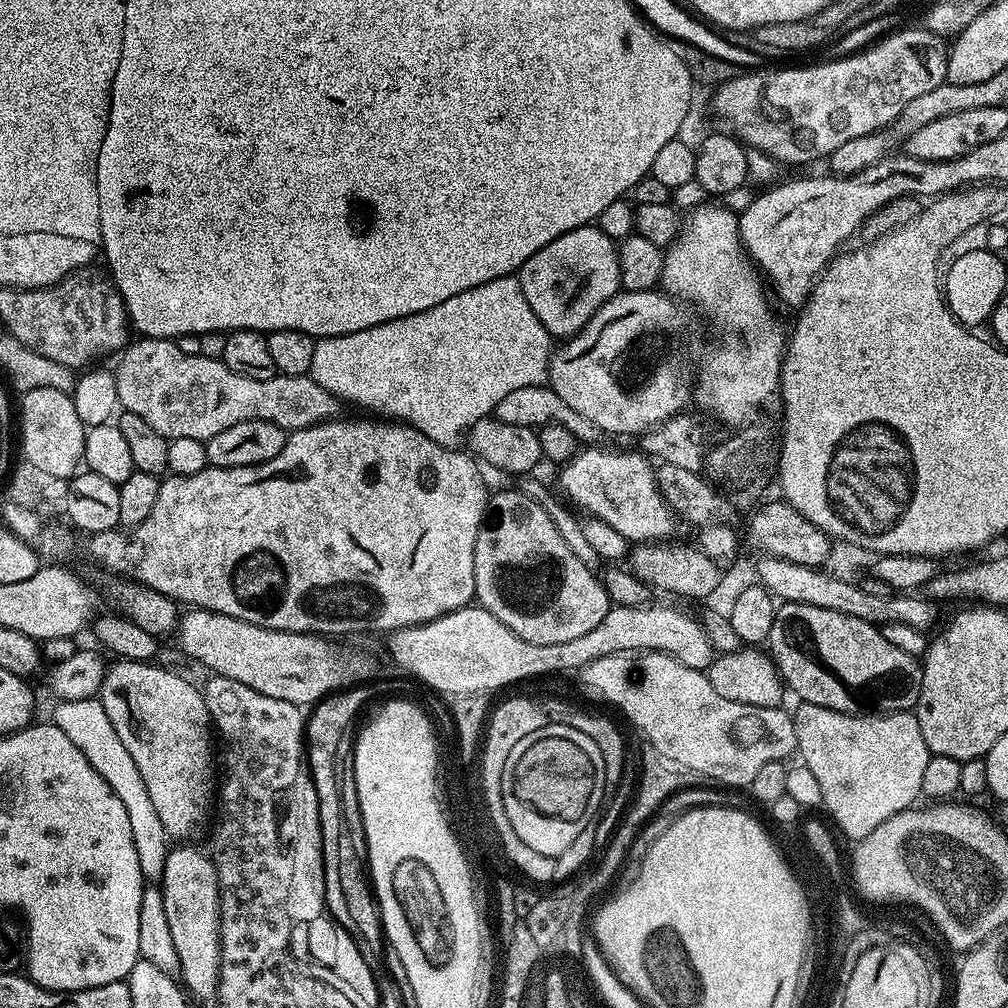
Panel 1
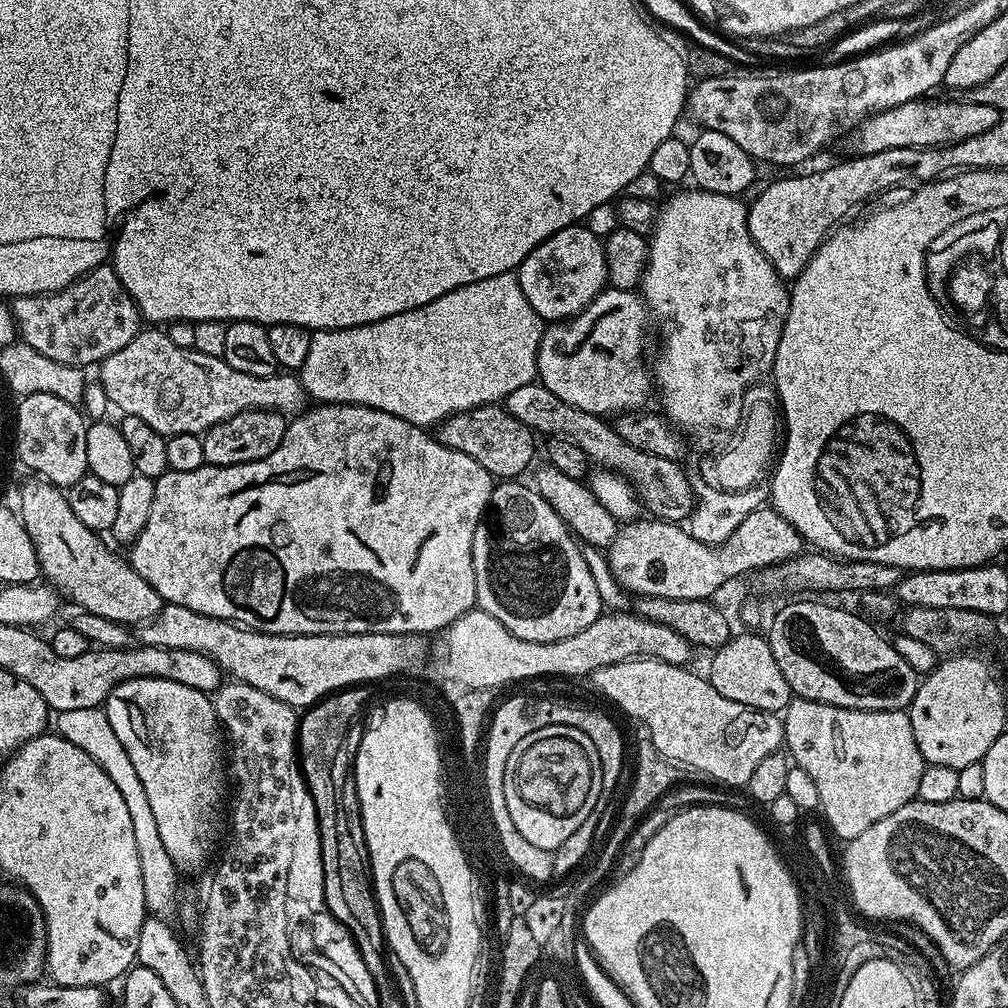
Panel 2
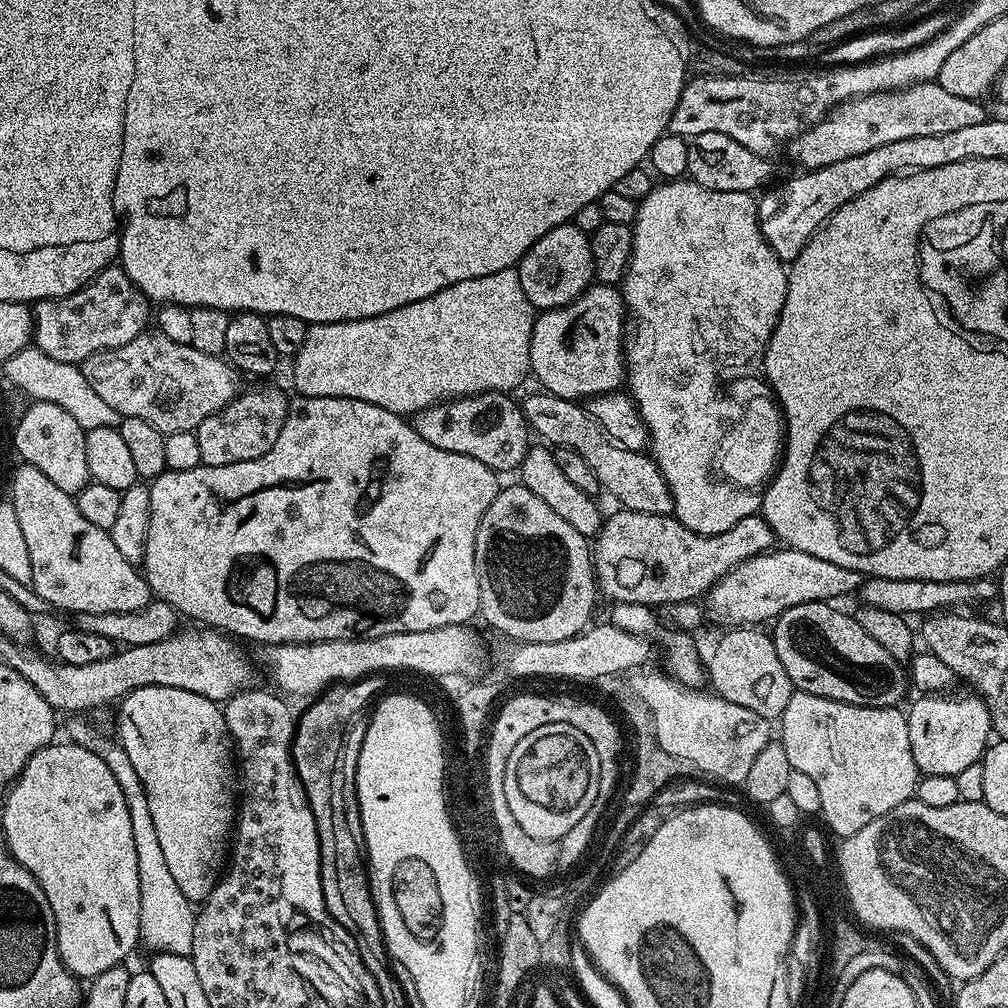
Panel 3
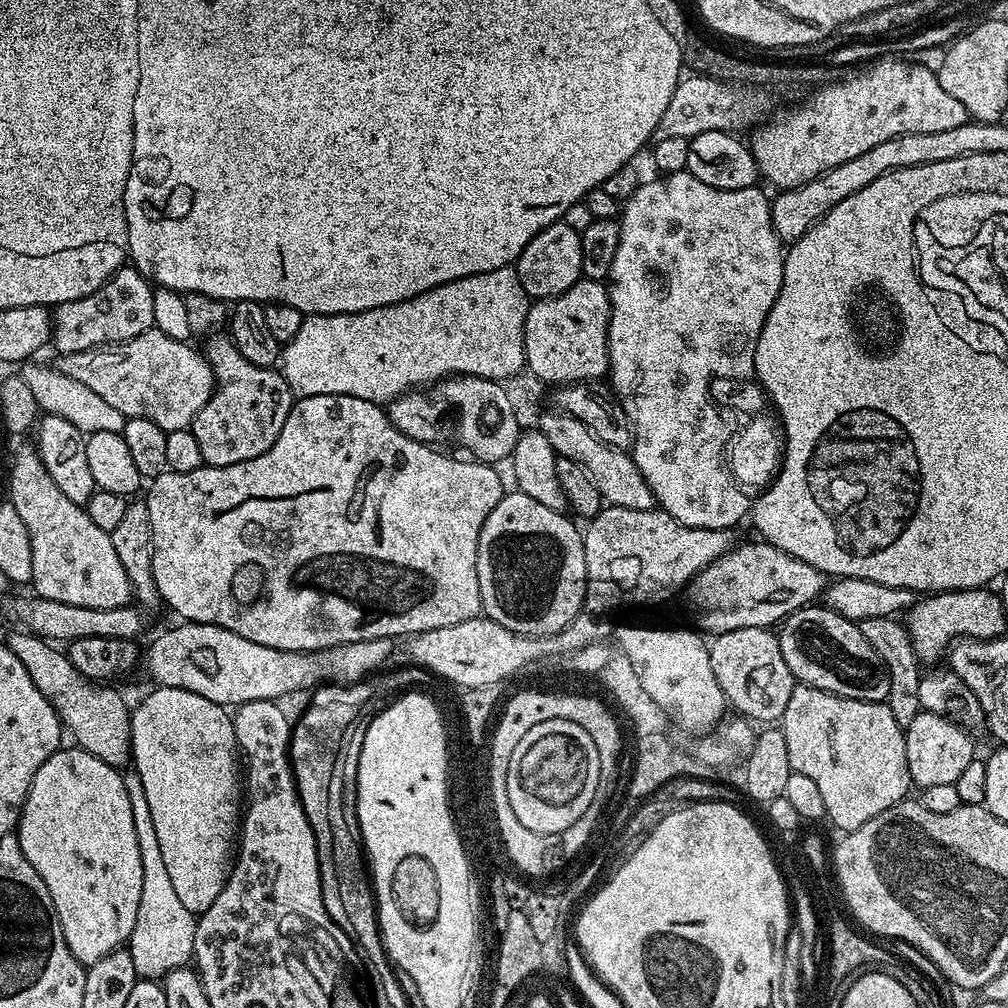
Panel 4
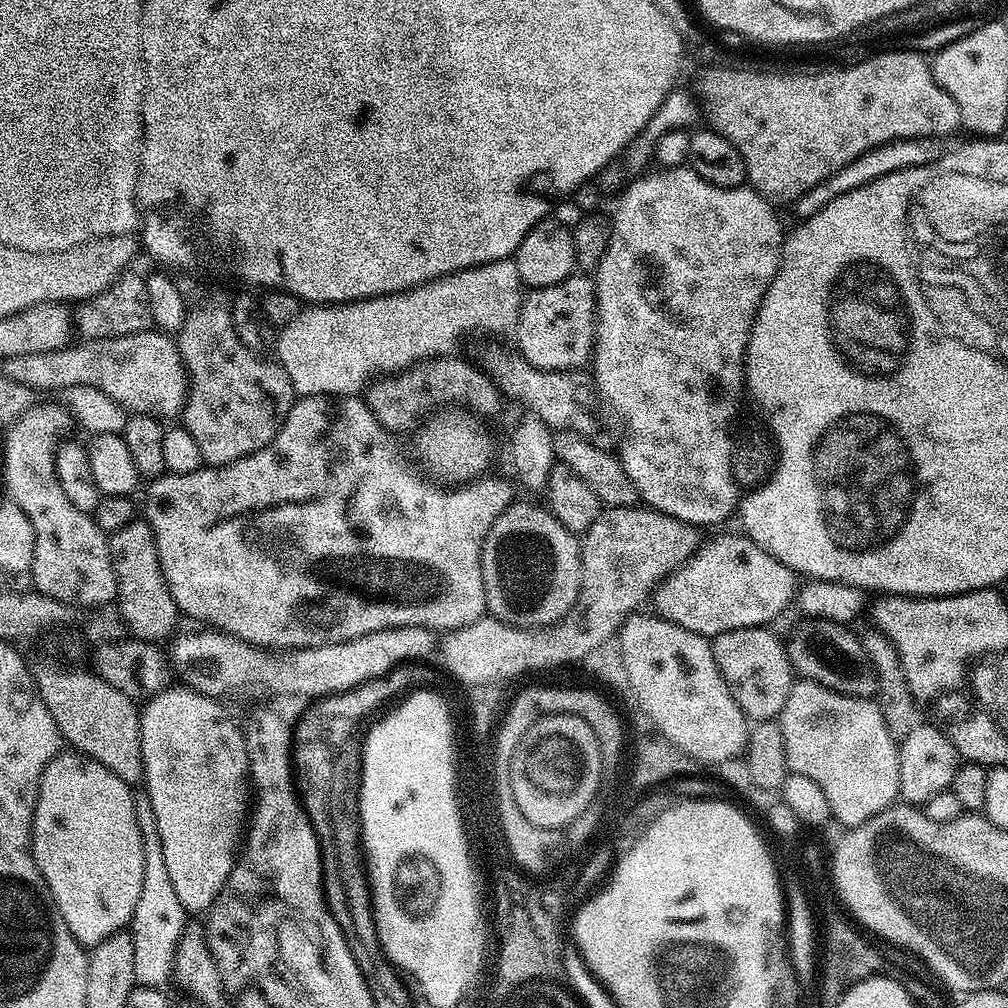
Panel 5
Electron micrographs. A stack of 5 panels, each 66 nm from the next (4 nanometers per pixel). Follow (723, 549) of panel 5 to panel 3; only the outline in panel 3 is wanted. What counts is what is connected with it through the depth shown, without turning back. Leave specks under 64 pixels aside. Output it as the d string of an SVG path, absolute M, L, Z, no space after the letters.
M780 546L734 566L713 584L706 593L706 616L716 624L728 624L724 626L760 626L763 620L775 621L790 606L819 600L832 602L835 596L859 593L865 579L861 572L846 570L846 566L834 566L834 562L814 558L814 554Z

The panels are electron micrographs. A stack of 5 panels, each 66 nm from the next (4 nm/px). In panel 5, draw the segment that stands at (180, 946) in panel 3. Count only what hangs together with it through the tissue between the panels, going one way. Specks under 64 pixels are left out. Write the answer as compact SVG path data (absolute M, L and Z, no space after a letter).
M143 790L137 791L135 798L138 830L142 830L144 843L144 877L142 894L138 894L138 906L134 906L130 925L134 942L134 978L139 987L163 989L164 983L171 981L174 976L178 942L186 931L186 913L182 902L178 902L178 894L174 891L170 873L166 870L162 838L158 838L158 822L154 822L154 806L150 806L150 798Z

